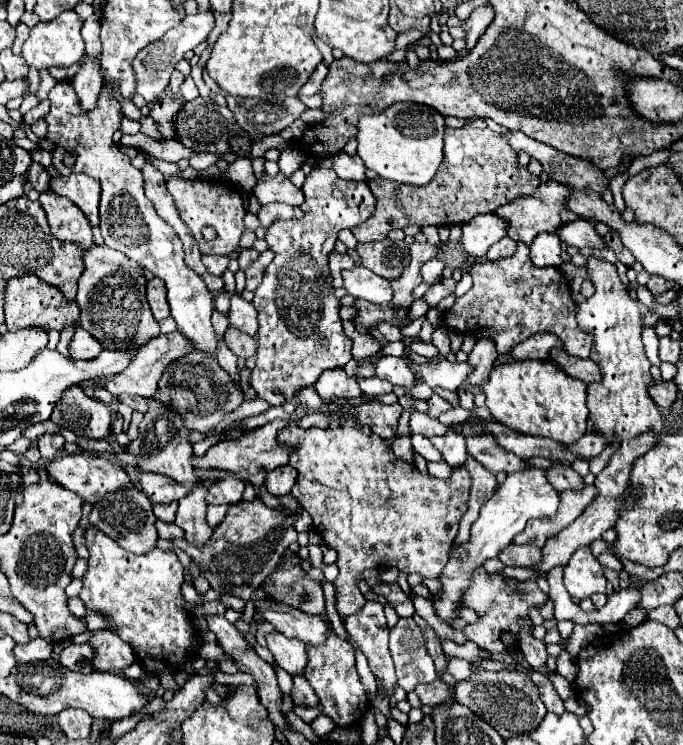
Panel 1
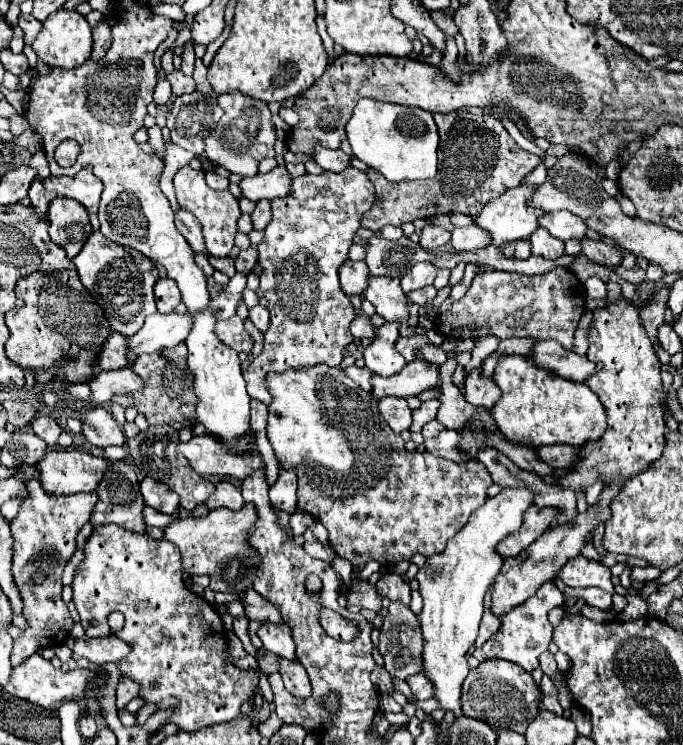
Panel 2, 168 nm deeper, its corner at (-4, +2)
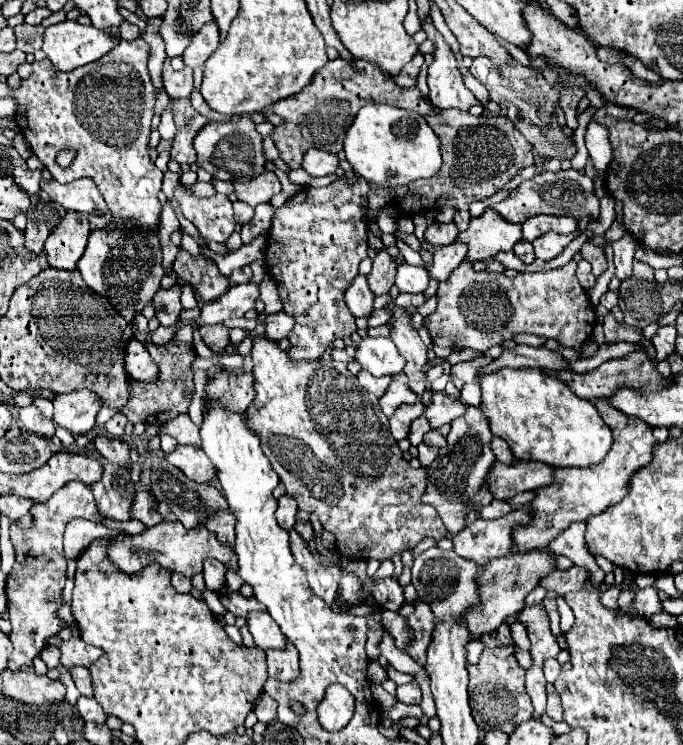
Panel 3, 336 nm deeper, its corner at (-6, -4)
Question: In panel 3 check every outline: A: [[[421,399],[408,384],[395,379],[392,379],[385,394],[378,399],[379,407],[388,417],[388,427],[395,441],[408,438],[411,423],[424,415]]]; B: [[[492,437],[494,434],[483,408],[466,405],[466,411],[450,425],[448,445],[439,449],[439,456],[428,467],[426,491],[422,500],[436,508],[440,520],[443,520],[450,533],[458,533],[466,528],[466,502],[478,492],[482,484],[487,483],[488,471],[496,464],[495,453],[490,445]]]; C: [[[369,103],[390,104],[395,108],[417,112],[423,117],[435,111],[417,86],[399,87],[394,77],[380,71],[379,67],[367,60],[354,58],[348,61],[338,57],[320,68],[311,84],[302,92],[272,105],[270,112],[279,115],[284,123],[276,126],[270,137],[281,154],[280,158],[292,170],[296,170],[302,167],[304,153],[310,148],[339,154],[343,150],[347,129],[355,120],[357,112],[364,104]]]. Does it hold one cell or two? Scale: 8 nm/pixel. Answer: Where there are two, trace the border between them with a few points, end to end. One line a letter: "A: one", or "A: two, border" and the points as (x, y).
A: two, border (418, 397), (412, 403), (402, 403), (389, 417)
B: one
C: one

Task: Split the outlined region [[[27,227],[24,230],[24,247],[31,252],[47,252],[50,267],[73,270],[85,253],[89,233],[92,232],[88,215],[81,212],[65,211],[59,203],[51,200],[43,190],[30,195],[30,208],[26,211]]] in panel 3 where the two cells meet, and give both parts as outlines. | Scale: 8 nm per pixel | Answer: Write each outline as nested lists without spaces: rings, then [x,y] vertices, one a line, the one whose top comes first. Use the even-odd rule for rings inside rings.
[[[40,189],[30,195],[30,208],[26,215],[28,220],[24,230],[24,247],[36,253],[44,251],[45,241],[51,231],[66,215],[65,208]]]
[[[66,211],[63,220],[45,241],[44,252],[47,252],[50,267],[67,271],[76,269],[92,232],[89,225],[88,215]]]

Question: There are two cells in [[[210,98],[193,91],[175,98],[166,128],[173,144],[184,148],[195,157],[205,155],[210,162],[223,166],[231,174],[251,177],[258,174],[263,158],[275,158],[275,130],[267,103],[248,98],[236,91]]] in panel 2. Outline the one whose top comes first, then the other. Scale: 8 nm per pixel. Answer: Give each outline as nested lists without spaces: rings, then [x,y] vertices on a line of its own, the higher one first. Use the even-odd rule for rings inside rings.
[[[197,91],[176,97],[174,102],[166,120],[170,141],[200,158],[204,155],[206,135],[217,126],[224,112],[216,98]]]
[[[236,91],[216,96],[219,107],[223,110],[223,117],[219,120],[217,126],[211,129],[210,134],[206,135],[204,155],[210,162],[215,162],[218,166],[223,166],[231,174],[237,174],[243,177],[251,177],[258,174],[259,162],[263,158],[275,158],[276,153],[274,144],[276,141],[275,130],[271,122],[271,112],[267,103],[248,98],[244,94]]]

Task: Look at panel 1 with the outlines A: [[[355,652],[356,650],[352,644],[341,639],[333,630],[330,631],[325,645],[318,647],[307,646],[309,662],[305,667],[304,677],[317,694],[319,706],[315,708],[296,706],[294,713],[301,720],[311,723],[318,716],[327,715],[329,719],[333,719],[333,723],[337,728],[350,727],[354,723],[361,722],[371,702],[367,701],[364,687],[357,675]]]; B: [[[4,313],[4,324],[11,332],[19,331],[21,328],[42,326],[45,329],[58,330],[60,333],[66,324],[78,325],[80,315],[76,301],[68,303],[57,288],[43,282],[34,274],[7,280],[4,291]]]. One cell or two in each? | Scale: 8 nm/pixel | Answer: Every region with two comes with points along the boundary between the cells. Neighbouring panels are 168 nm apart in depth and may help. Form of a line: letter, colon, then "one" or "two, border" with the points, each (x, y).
A: one
B: one

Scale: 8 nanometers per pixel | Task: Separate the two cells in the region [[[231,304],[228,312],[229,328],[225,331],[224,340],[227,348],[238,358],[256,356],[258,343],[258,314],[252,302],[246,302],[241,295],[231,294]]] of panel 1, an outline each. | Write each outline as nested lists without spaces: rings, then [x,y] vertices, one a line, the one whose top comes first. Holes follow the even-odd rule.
[[[231,294],[231,304],[228,312],[229,325],[239,329],[240,332],[256,337],[258,331],[258,314],[252,302],[246,302],[241,295]]]
[[[231,325],[224,334],[225,344],[227,344],[227,348],[229,348],[235,356],[243,358],[243,360],[256,356],[258,348],[256,337],[251,337],[249,334],[240,332],[239,329]]]

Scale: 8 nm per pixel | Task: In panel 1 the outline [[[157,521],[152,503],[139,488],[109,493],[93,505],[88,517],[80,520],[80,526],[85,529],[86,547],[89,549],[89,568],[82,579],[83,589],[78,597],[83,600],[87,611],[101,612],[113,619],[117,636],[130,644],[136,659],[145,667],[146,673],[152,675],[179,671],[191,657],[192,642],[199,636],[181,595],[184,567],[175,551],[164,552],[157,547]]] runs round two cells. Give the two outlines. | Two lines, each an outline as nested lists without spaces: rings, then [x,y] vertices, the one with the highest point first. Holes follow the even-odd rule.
[[[136,488],[134,491],[119,491],[106,495],[104,499],[93,505],[88,517],[82,517],[80,526],[86,529],[88,524],[92,524],[100,532],[104,532],[106,536],[115,540],[125,551],[141,555],[158,548],[157,521],[149,498],[143,491]]]
[[[88,524],[85,540],[89,549],[87,572],[78,597],[87,611],[107,614],[117,627],[117,636],[128,642],[146,673],[176,673],[191,657],[192,642],[199,636],[181,595],[184,567],[175,551],[154,550],[133,554],[121,548],[104,532]]]

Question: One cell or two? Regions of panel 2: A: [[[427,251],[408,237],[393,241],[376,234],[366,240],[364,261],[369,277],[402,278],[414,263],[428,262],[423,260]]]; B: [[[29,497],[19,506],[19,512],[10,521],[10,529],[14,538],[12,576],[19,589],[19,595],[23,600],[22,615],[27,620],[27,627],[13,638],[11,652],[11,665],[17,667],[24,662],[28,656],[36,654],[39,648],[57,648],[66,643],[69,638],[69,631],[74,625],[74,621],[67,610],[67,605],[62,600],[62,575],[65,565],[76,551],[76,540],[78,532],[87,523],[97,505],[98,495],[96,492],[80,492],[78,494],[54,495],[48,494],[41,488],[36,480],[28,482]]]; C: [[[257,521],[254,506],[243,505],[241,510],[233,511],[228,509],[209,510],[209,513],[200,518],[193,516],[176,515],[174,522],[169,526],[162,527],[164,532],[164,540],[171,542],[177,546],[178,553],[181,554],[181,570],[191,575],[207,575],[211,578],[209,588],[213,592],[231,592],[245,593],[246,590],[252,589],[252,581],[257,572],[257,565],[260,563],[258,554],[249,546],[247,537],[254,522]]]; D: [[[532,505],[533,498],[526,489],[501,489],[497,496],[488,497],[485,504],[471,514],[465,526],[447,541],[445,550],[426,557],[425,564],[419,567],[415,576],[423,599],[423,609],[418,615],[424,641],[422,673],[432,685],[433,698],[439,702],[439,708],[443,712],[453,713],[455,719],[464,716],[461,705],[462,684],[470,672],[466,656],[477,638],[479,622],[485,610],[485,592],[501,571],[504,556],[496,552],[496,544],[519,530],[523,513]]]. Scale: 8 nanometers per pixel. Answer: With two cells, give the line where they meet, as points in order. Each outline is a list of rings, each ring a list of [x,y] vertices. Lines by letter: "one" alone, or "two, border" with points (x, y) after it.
A: one
B: one
C: one
D: one

